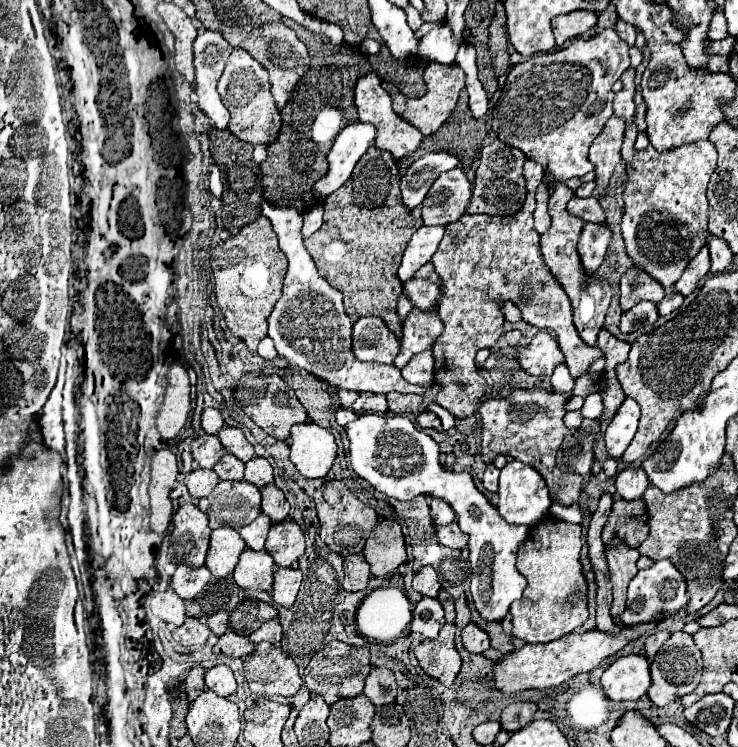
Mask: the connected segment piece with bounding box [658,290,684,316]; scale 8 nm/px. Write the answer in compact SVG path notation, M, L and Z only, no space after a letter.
M670 292L670 294L666 294L664 296L664 300L658 304L658 312L664 316L664 314L670 314L672 310L676 310L676 308L680 308L682 306L682 302L684 302L684 296L680 296L680 292Z

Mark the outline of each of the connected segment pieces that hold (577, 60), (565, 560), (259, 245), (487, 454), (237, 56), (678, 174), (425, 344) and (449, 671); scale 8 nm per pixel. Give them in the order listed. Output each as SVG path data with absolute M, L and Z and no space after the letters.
M604 30L590 40L576 40L568 48L558 52L536 54L522 64L512 66L508 72L502 96L492 112L492 130L496 136L522 150L530 160L540 164L550 182L566 182L570 178L582 178L592 172L594 166L588 160L588 148L600 134L606 120L612 116L612 84L630 68L628 44L616 34L616 30Z
M546 514L532 526L528 540L518 548L518 570L528 580L524 596L510 606L512 634L524 642L552 642L588 620L586 580L580 568L580 524L568 524Z
M260 218L244 226L236 236L226 242L220 242L210 250L210 266L216 278L216 298L218 306L224 310L226 326L238 338L242 338L250 352L256 352L258 342L266 336L268 316L280 298L286 260L280 252L276 234L268 218Z
M540 388L534 390L514 390L508 398L486 400L480 406L482 418L482 460L488 464L496 454L510 454L512 458L530 464L536 468L550 488L550 498L560 504L574 504L580 498L584 480L572 472L560 472L556 466L558 444L562 444L568 428L562 422L566 414L564 404L566 396L546 392Z
M242 48L232 50L224 74L218 82L218 94L232 116L228 130L234 136L250 144L270 144L272 140L276 140L282 122L280 122L280 110L276 108L274 98L270 94L268 70L264 70L264 66Z
M626 124L622 156L628 162L626 168L626 190L624 190L624 218L622 218L622 236L626 242L626 252L632 262L652 274L666 290L672 290L674 282L682 276L688 262L698 254L698 250L706 244L708 236L708 180L716 168L716 146L710 140L700 140L670 152L656 152L648 146L642 152L634 150L636 140L636 124Z
M432 306L428 312L420 312L420 308L412 308L408 318L402 324L402 340L400 340L400 354L396 356L394 364L404 368L410 358L418 352L430 350L432 344L438 340L444 324L440 320L438 308Z
M444 624L436 640L424 640L414 648L414 656L418 658L420 668L428 676L440 680L444 686L452 686L462 666L460 654L454 646L454 634L456 626Z

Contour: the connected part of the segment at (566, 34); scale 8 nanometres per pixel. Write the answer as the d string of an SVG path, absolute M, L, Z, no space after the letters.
M576 10L570 14L560 14L552 20L552 30L554 30L554 38L556 38L556 46L560 48L566 40L576 38L588 30L592 30L598 22L598 16L594 12L586 12L586 10Z

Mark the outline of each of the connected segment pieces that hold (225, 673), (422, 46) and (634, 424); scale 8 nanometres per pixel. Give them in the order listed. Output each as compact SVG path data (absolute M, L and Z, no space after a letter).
M214 666L214 668L210 668L208 672L206 672L206 676L204 676L204 680L206 680L206 686L212 690L212 692L216 692L218 696L230 696L234 690L236 690L236 680L234 680L234 674L232 674L232 670L228 668L228 666Z
M444 24L434 26L428 34L422 36L422 42L418 44L418 54L428 62L436 60L440 64L452 64L456 60L458 48L458 40L454 40L450 28Z
M626 398L622 402L622 406L618 408L618 412L614 414L614 418L608 424L606 434L604 434L606 448L612 456L618 458L624 454L624 450L628 448L628 444L634 438L634 432L638 428L638 418L640 418L640 406L632 398Z

